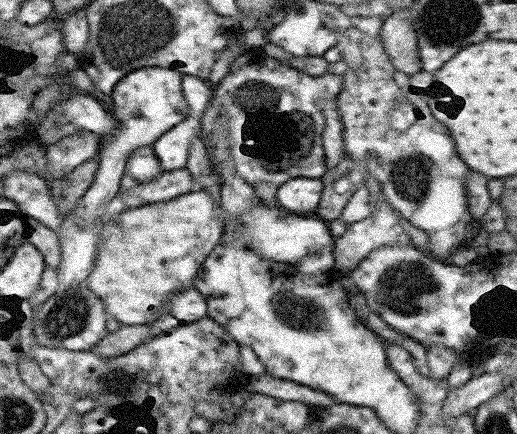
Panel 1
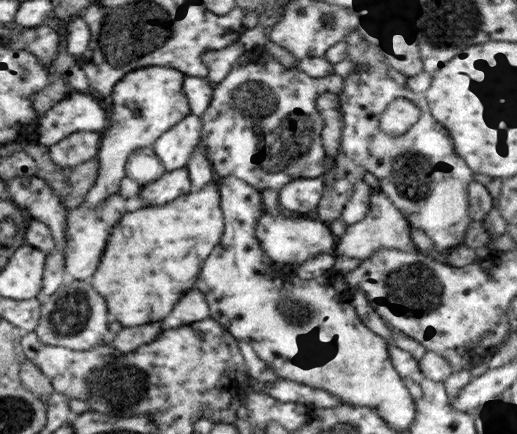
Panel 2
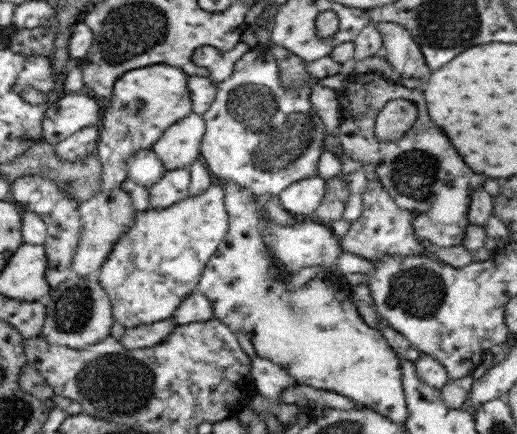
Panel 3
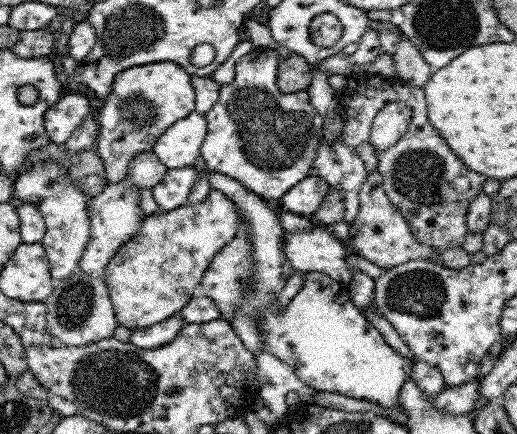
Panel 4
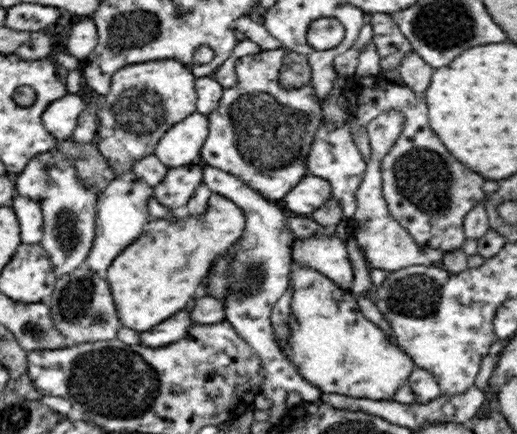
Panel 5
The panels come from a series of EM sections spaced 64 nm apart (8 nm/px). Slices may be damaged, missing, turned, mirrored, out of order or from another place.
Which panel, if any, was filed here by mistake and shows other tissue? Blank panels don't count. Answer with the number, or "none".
none

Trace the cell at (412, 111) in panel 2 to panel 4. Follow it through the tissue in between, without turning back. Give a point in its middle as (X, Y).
(389, 126)

